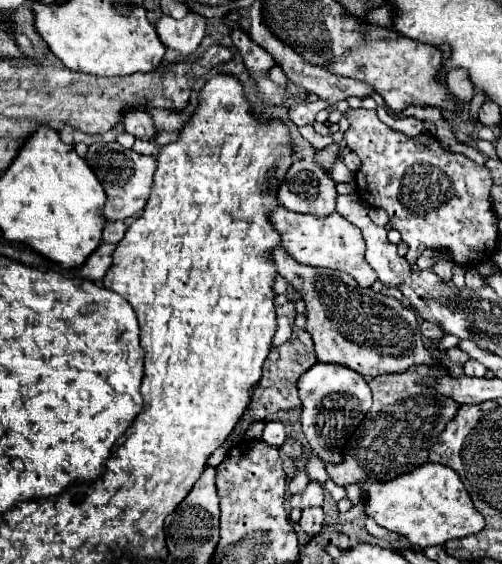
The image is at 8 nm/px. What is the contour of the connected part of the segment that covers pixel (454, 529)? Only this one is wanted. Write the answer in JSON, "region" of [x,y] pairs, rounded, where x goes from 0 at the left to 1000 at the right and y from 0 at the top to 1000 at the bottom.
{"region":[[[849,819],[845,826],[773,855],[733,851],[721,869],[729,876],[729,915],[745,918],[753,933],[793,950],[809,950],[829,972],[876,968],[892,957],[924,954],[964,936],[964,918],[940,897],[912,840],[880,823]]]}

